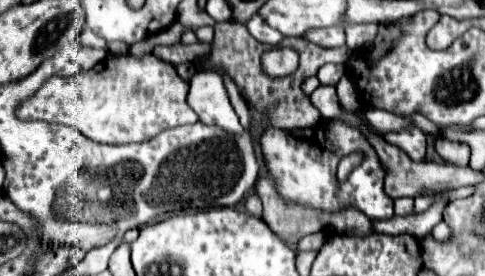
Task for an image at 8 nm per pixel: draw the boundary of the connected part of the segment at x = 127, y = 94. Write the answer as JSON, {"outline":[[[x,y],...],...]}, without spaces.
{"outline":[[[118,54],[98,62],[92,70],[64,78],[50,76],[40,90],[18,104],[16,116],[26,122],[46,120],[68,124],[86,138],[102,144],[144,142],[154,134],[198,122],[198,114],[188,106],[188,82],[184,82],[170,62],[154,54]]]}

